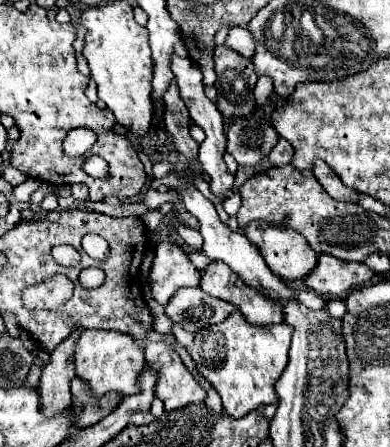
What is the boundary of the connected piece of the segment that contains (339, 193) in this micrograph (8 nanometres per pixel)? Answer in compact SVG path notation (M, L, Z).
M315 161L313 175L317 177L317 181L323 185L323 189L333 199L359 203L359 193L355 193L355 189L347 189L347 185L343 185L343 181L339 181L339 177L333 173L333 169L325 161Z

